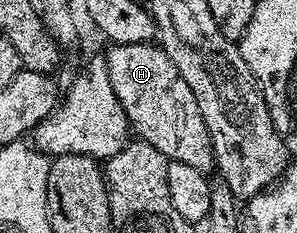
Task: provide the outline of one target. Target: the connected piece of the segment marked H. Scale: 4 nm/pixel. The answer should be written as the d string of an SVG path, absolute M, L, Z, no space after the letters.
M113 43L110 51L103 55L107 65L107 73L111 77L111 89L115 89L115 97L119 97L119 105L123 105L125 116L129 119L130 128L142 143L155 145L159 153L166 155L174 163L191 165L204 173L214 170L213 142L209 136L207 125L203 121L203 113L199 113L199 105L195 101L195 93L191 93L191 85L183 81L179 69L167 57L167 53L159 45L147 43Z

